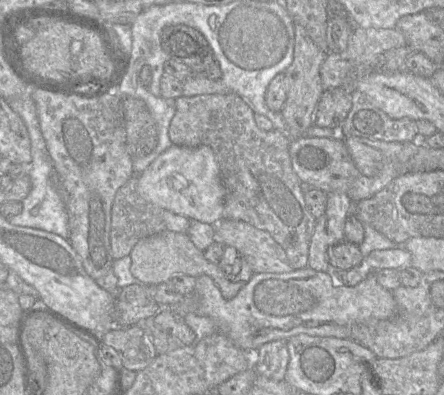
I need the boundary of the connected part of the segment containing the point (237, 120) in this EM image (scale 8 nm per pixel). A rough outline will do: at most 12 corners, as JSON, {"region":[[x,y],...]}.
{"region":[[235,93],[175,99],[173,145],[213,149],[223,218],[308,266],[291,139]]}

